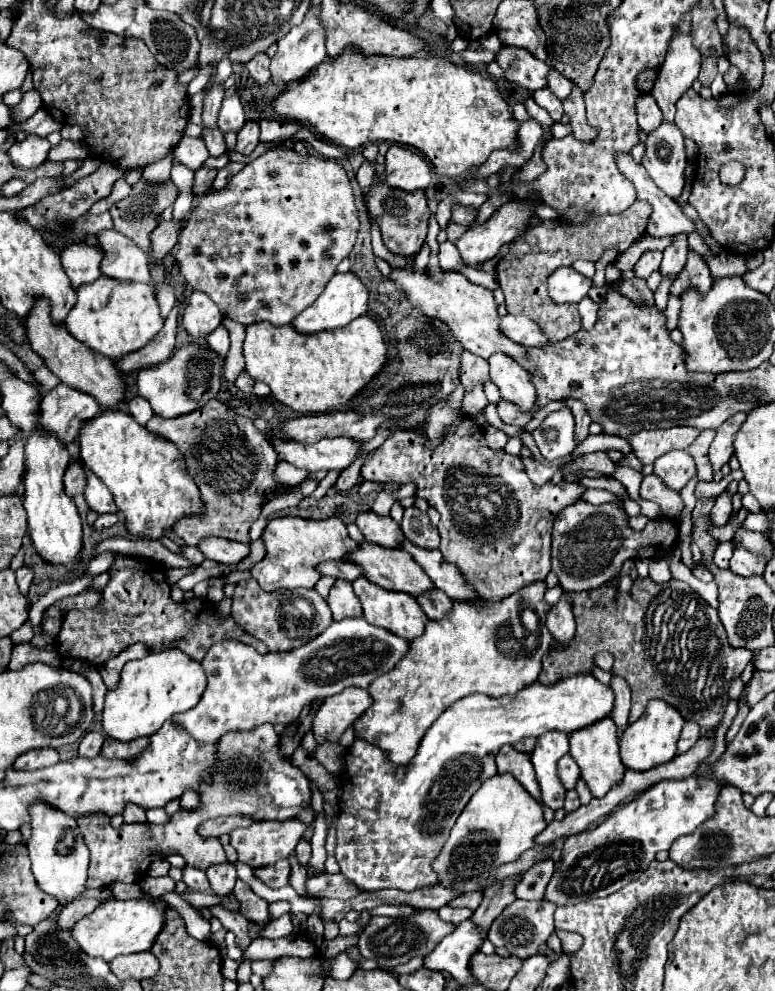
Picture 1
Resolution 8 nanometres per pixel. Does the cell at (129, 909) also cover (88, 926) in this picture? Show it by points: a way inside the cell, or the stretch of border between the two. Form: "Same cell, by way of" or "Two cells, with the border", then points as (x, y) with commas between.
Same cell, by way of (114, 925)

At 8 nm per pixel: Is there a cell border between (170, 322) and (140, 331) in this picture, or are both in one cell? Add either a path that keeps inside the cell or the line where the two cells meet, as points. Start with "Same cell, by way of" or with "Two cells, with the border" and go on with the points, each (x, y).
Two cells, with the border (115, 361), (122, 359), (125, 355), (129, 355), (130, 352), (135, 352), (145, 347), (154, 336), (158, 335), (158, 332), (161, 332), (164, 320)

